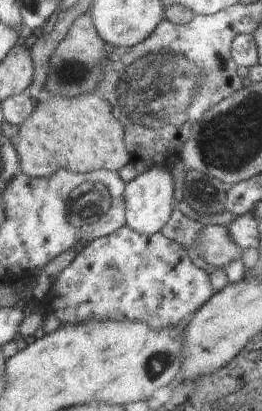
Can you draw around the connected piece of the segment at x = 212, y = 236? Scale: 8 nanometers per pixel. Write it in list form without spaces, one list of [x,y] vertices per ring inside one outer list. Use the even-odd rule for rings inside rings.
[[[203,225],[193,256],[201,257],[217,268],[226,268],[234,259],[241,259],[244,250],[232,241],[227,226]]]

